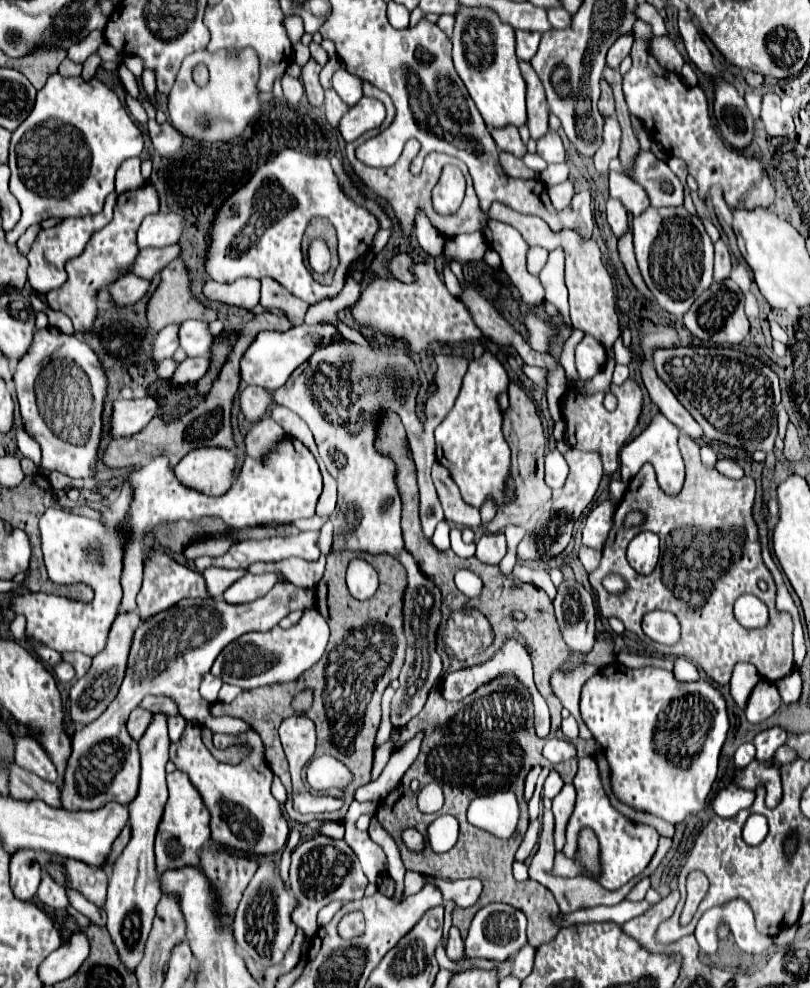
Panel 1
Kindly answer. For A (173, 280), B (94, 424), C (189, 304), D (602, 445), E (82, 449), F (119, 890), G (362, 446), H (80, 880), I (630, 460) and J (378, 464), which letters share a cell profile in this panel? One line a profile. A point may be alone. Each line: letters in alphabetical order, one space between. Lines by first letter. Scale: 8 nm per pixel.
A C
B E
D
F
G J
H
I

